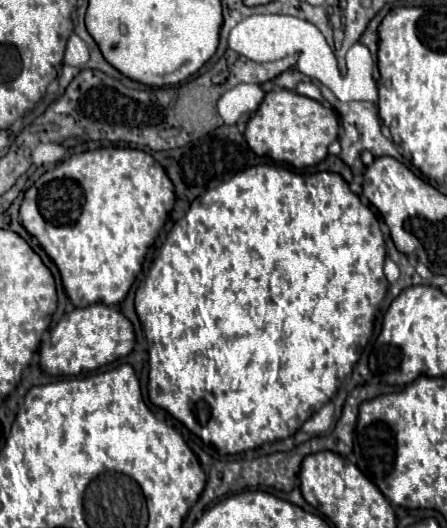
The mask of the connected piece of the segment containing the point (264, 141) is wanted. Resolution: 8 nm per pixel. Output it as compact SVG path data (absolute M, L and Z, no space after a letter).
M274 88L250 116L244 138L256 156L272 162L286 162L294 168L306 168L326 158L328 146L338 138L338 116L332 108L312 98L284 88Z

